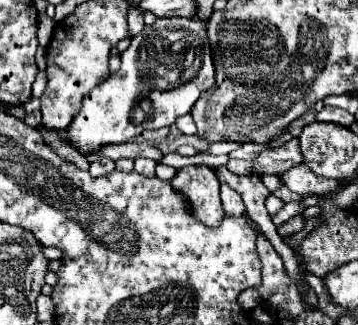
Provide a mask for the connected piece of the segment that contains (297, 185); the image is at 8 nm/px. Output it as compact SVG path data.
M301 164L281 174L281 180L291 192L297 192L301 198L331 194L339 188L339 182L329 178L315 178L315 174L311 174L311 170L307 170Z

